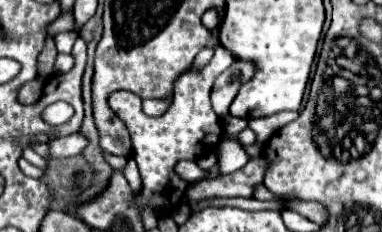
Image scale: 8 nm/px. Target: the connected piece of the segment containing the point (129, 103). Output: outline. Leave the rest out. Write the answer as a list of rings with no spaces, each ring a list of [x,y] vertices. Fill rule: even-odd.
[[[218,47],[214,51],[212,61],[200,73],[196,73],[196,71],[184,73],[174,83],[174,101],[162,117],[144,115],[142,99],[130,91],[116,91],[110,95],[110,99],[108,99],[110,107],[128,125],[128,131],[130,131],[130,137],[134,143],[134,161],[137,163],[142,181],[144,181],[142,191],[133,193],[134,202],[141,215],[147,205],[152,205],[154,211],[164,209],[164,213],[170,213],[180,203],[180,197],[184,195],[184,189],[186,189],[186,183],[176,179],[176,173],[174,173],[176,159],[198,159],[198,155],[204,153],[206,145],[210,145],[210,149],[212,149],[214,141],[220,139],[222,121],[210,105],[210,91],[212,91],[212,85],[214,85],[214,79],[218,77],[218,73],[222,73],[228,65],[232,65],[232,61],[234,61],[232,53],[228,53],[228,49],[224,49],[224,47]],[[168,183],[178,183],[178,187],[182,187],[182,191],[172,193],[172,189],[168,189]]]

